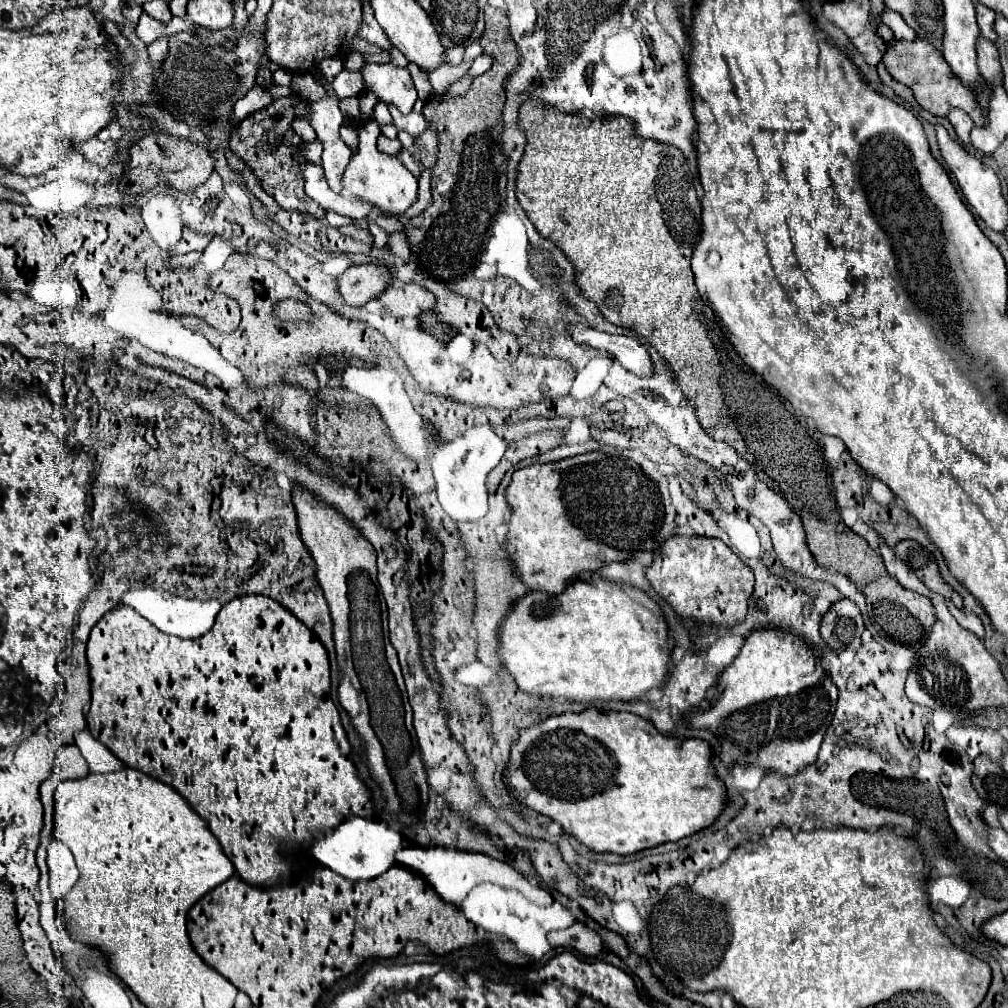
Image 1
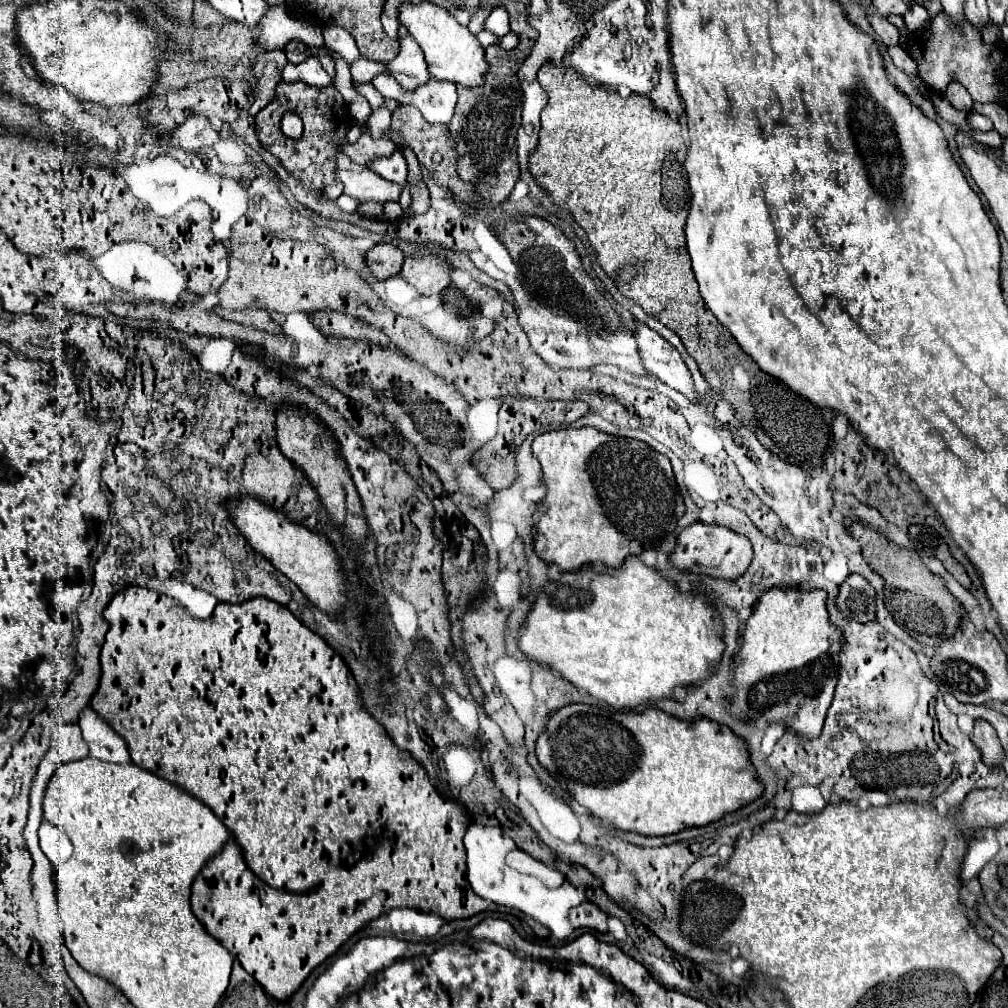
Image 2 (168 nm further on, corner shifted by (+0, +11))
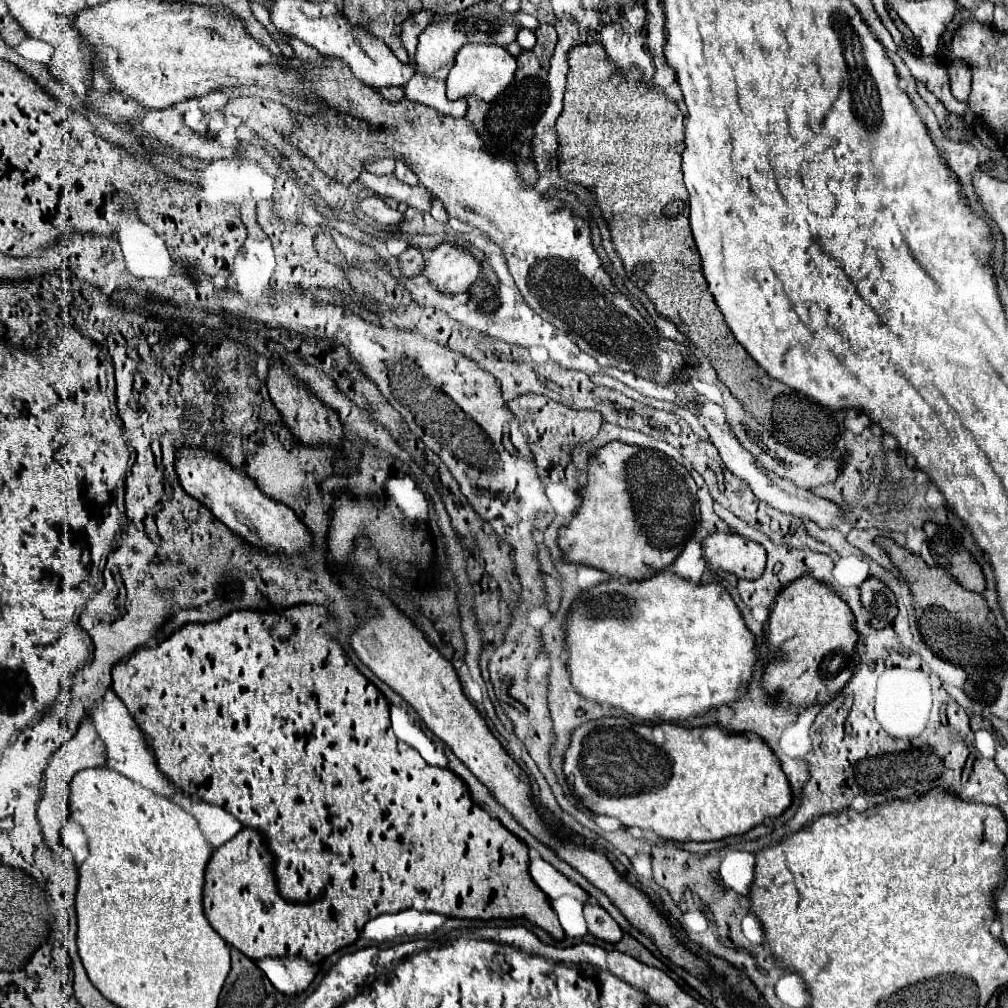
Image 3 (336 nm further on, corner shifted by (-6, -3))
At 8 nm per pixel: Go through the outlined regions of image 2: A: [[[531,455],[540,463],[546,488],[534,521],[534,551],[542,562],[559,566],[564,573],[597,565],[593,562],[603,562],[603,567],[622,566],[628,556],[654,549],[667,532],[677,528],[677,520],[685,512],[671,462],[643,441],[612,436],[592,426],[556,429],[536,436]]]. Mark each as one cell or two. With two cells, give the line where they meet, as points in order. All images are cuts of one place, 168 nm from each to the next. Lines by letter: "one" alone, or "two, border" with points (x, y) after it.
A: one

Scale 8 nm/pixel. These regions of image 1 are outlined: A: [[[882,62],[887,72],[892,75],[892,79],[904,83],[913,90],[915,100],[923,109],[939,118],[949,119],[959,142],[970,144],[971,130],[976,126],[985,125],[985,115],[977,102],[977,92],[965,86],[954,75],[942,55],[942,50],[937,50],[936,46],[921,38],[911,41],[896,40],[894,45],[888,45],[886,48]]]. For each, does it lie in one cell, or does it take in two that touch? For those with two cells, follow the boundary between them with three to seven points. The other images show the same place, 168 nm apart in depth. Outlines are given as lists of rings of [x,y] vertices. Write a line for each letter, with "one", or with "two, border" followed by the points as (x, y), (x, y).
A: two, border (947, 117), (957, 107), (964, 110), (976, 125)

